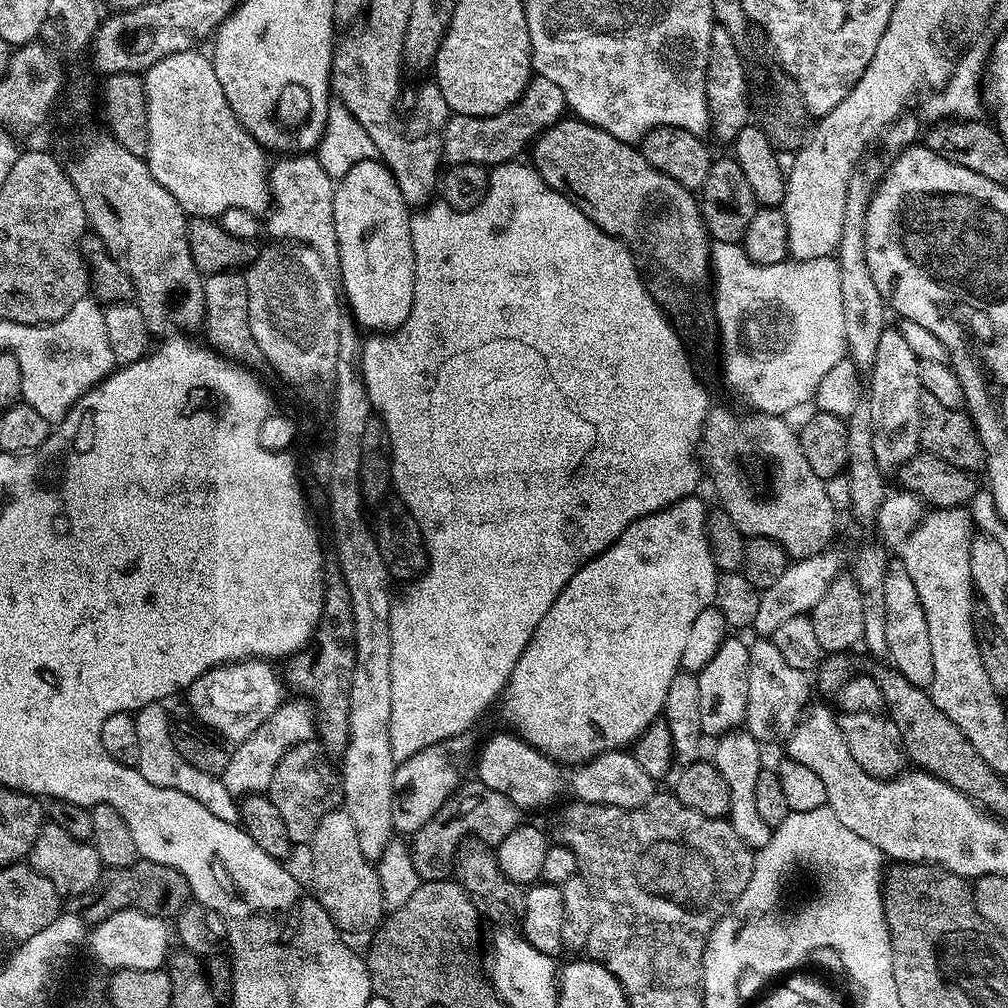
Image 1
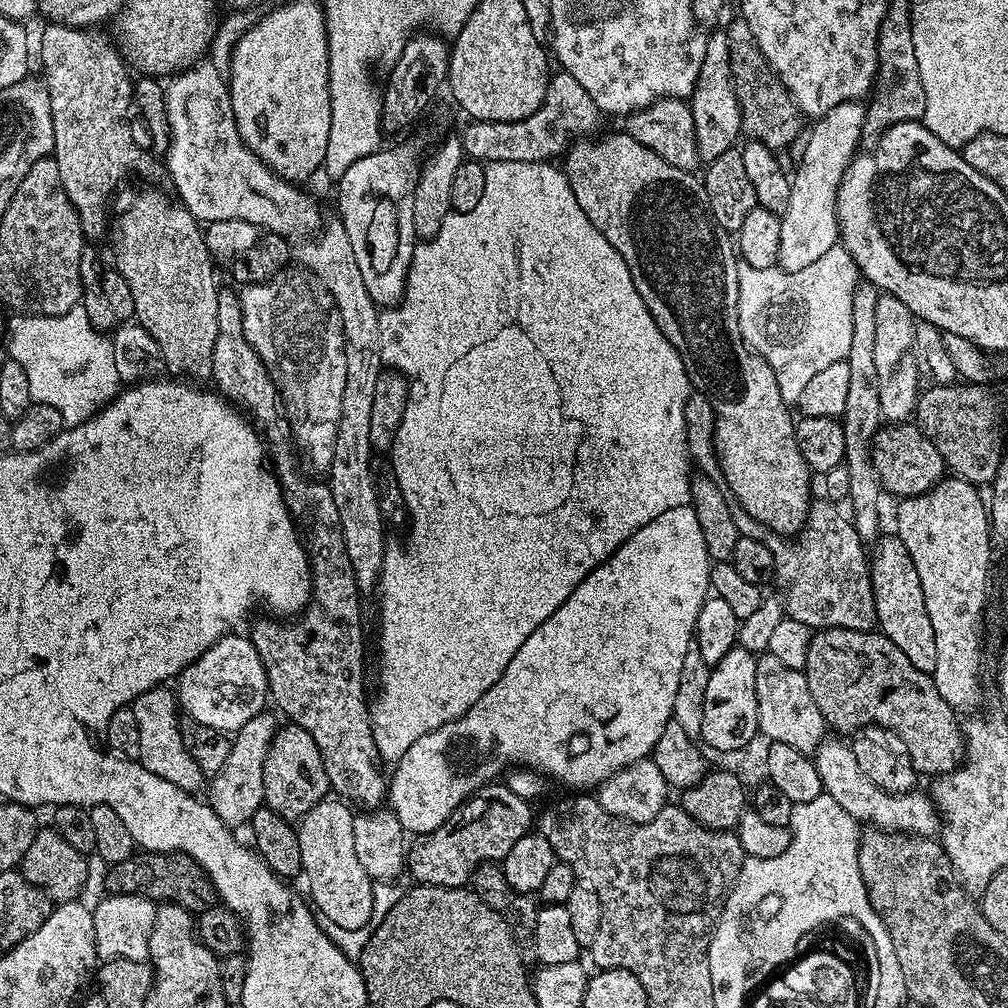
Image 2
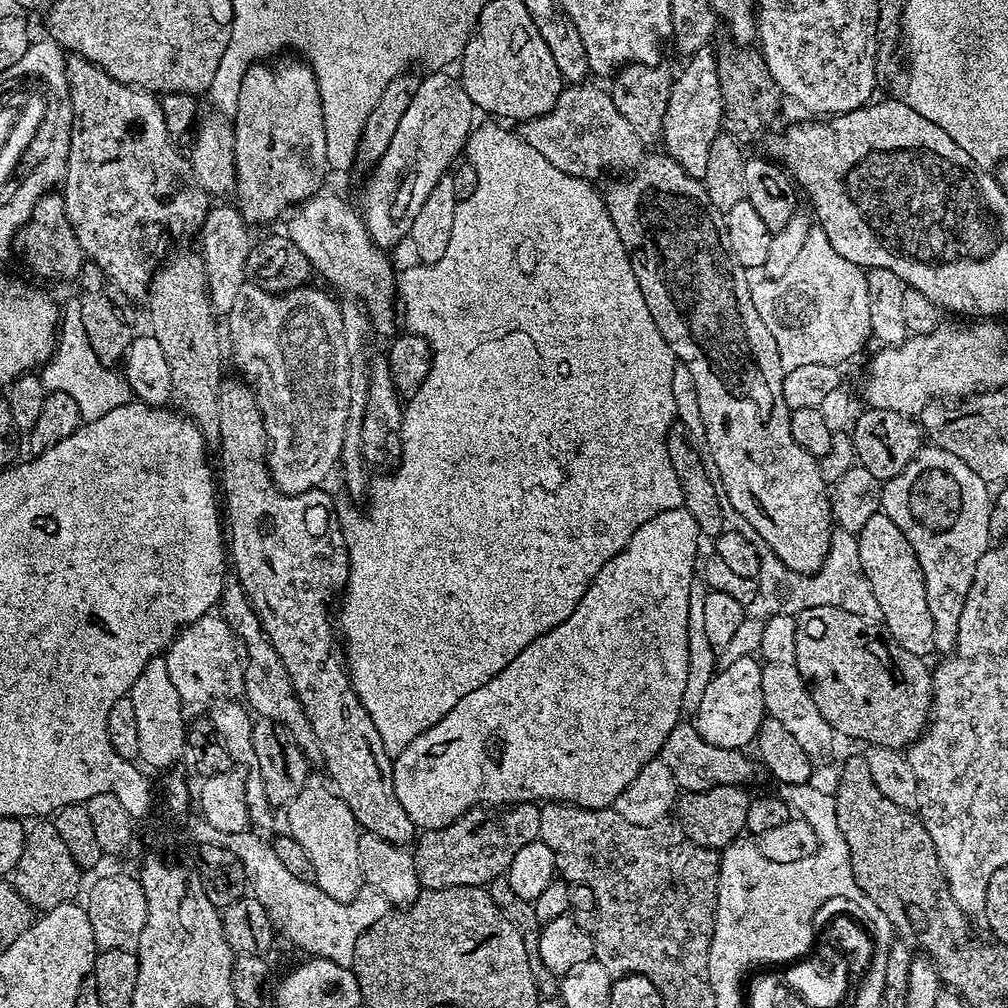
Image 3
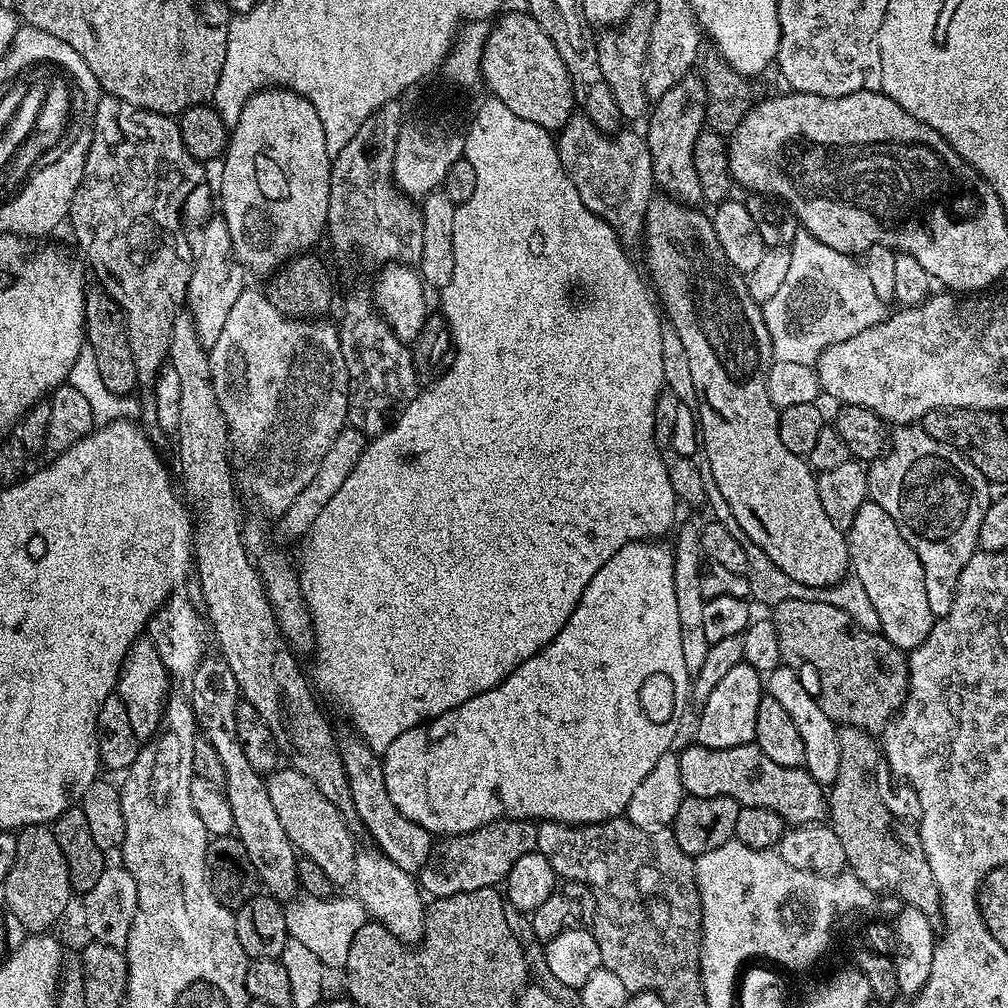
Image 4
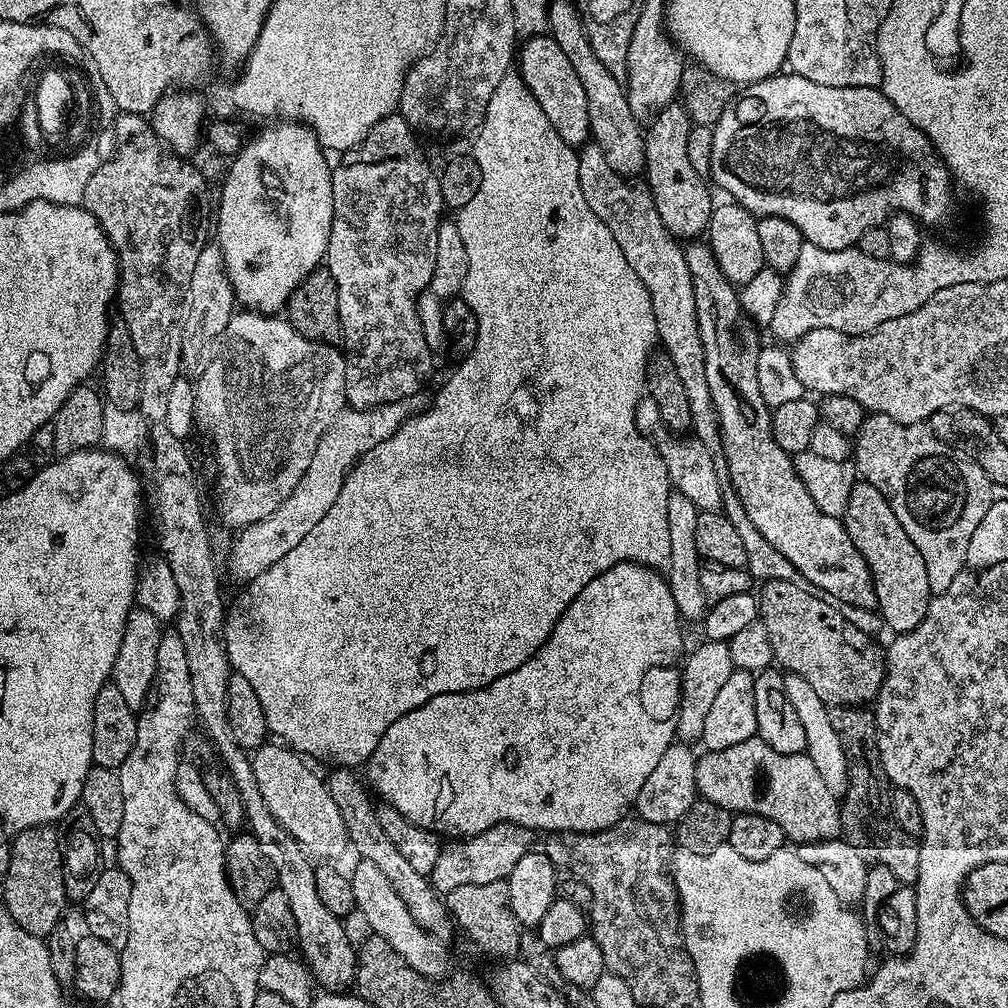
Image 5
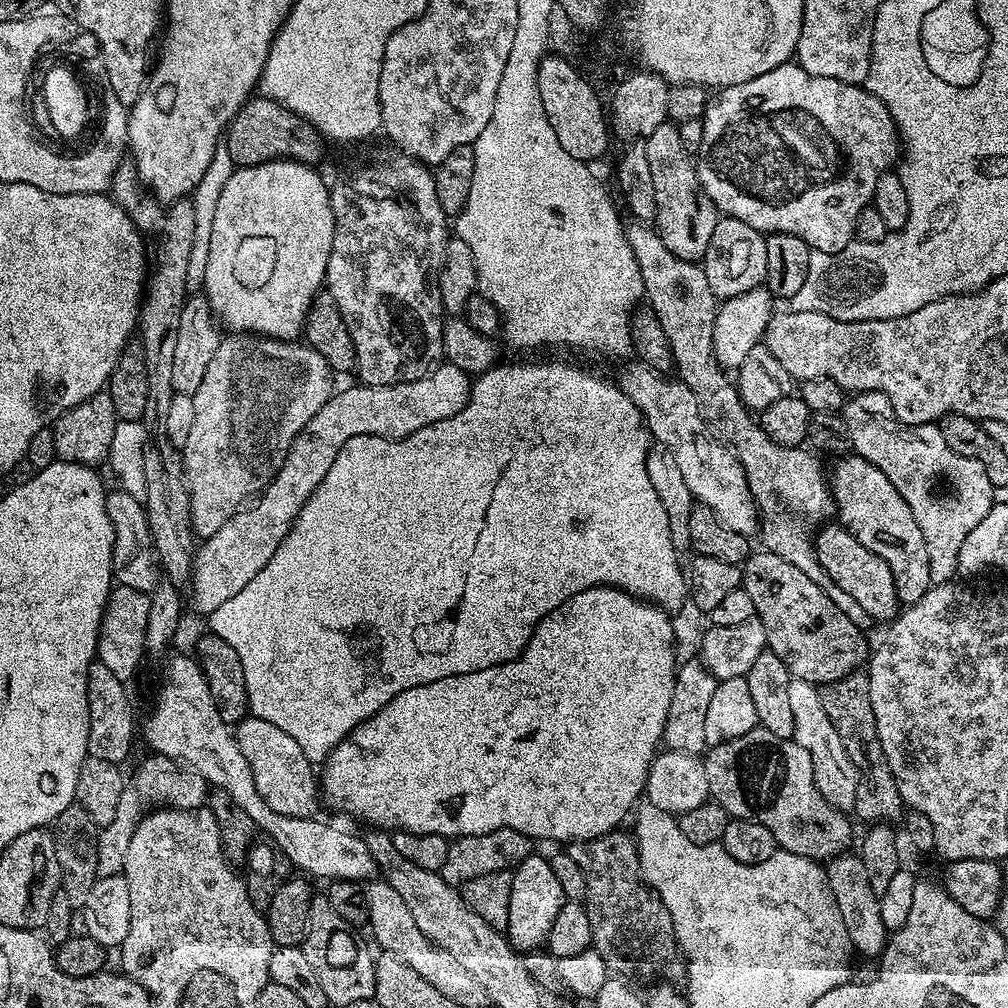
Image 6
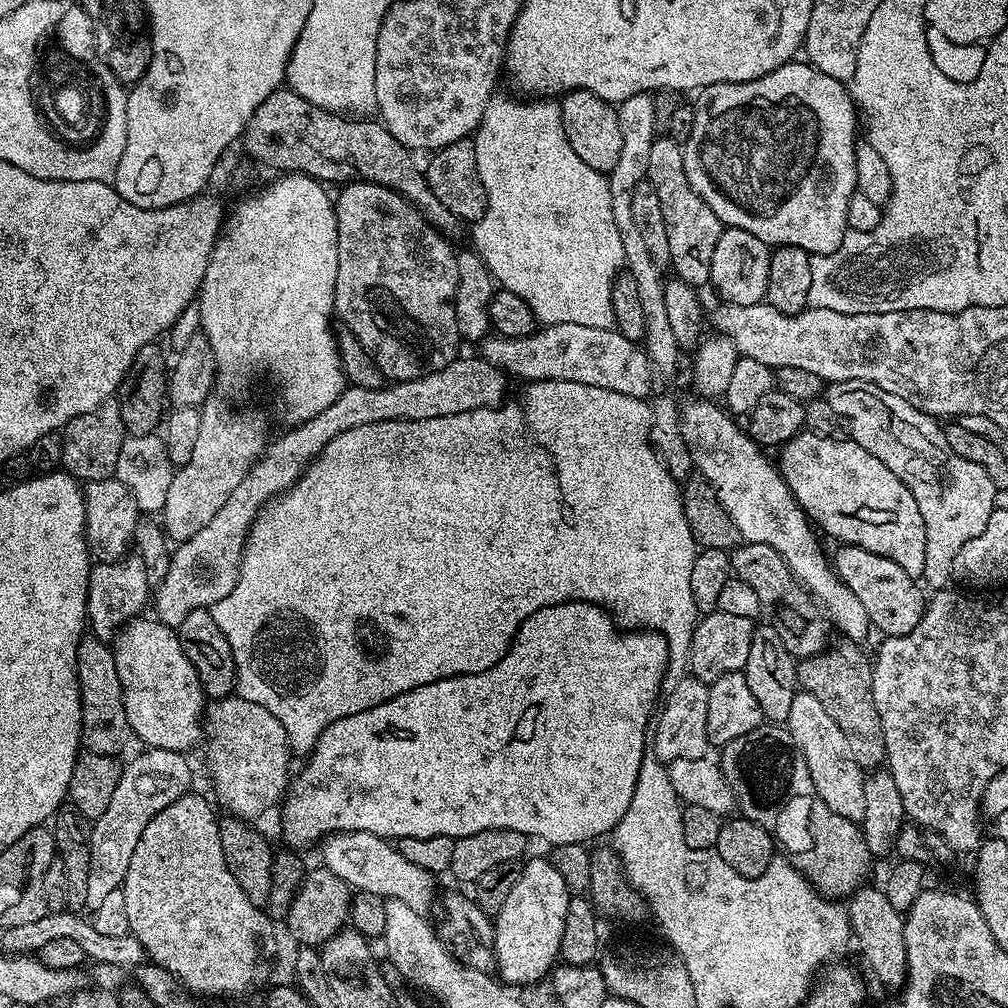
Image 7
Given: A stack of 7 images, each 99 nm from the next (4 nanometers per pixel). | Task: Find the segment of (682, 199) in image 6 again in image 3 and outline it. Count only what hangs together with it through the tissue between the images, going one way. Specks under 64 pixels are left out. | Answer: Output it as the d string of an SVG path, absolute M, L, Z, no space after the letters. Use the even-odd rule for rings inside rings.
M705 46L687 57L684 69L675 73L670 98L666 102L666 116L662 122L663 151L686 172L690 178L703 181L710 142L721 135L724 114L722 92L719 89L716 53Z

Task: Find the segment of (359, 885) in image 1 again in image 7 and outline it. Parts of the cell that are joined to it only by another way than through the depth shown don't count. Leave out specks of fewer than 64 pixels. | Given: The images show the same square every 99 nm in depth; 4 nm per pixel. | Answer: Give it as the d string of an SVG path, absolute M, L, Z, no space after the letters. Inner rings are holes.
M235 694L213 700L202 717L202 732L206 744L208 740L208 772L212 775L212 788L227 815L252 822L255 816L281 803L290 783L288 763L294 756L288 747L288 735L282 722L278 722L266 706L246 702L246 698Z

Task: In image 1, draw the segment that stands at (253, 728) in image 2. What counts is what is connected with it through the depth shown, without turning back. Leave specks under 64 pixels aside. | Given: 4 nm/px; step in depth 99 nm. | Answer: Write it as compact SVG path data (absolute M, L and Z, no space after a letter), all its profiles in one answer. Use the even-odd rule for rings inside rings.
M304 698L285 699L278 710L266 722L262 722L262 726L254 734L250 734L250 738L239 741L231 749L232 757L222 777L226 790L230 790L230 794L237 798L267 793L270 778L274 778L274 770L278 770L278 764L288 750L295 744L313 739L317 732L313 705Z

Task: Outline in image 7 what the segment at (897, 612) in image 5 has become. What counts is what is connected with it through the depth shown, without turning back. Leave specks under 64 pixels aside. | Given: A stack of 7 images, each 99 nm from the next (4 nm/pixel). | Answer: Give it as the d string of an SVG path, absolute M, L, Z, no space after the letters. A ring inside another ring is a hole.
M801 430L779 445L778 452L780 477L786 482L796 505L821 533L824 531L826 535L833 536L840 544L862 546L862 550L890 558L890 562L898 562L898 566L902 566L902 570L914 578L923 577L926 522L922 522L922 510L918 510L918 502L914 502L914 494L910 494L908 487L889 468L882 466L882 462L878 462L870 450L862 450L862 446L858 446L858 442L851 438L819 436Z

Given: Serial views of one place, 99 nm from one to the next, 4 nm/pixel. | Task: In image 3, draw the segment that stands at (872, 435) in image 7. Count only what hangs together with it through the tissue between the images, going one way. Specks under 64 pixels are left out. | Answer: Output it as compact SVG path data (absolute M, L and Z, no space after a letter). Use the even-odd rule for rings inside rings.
M922 446L912 461L894 478L883 481L880 490L880 507L906 534L906 542L922 566L926 582L926 606L934 618L936 652L947 654L956 646L958 618L966 606L966 594L974 576L978 558L990 547L990 510L993 501L987 496L987 486L970 466L935 446Z

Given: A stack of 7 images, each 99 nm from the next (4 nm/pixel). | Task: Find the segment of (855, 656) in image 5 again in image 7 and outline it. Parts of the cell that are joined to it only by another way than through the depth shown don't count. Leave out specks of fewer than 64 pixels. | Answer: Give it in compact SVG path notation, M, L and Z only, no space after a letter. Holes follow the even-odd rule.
M741 542L731 549L730 559L735 579L754 589L754 595L758 598L761 613L767 617L772 627L780 635L786 650L793 658L817 656L829 647L828 628L830 632L830 621L828 617L824 615L820 605L813 600L812 593L797 580L796 575L790 570L790 566L782 558L782 554L778 550L774 550L774 546L762 542Z

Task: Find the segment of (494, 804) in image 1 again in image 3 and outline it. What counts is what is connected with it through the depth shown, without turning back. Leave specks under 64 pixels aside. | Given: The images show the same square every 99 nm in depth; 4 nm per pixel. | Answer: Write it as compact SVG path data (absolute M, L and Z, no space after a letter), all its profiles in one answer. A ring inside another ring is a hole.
M535 803L513 804L499 810L489 810L477 806L472 811L445 828L429 828L415 841L412 857L416 873L420 879L421 889L449 888L450 886L488 886L493 880L499 880L507 873L510 862L514 862L514 854L522 850L522 846L530 846L530 842L538 839L538 814L540 808Z

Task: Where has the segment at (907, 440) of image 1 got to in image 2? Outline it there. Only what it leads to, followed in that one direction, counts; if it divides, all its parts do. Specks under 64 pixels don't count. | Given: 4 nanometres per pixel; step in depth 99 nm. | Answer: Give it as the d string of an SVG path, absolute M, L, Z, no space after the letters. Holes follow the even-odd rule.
M880 294L878 296L878 304L874 306L874 366L878 366L878 390L880 391L880 414L885 421L888 422L908 422L913 419L916 410L916 398L922 391L922 377L920 371L917 370L915 363L911 357L912 347L914 346L914 334L916 333L916 325L918 321L912 312L906 306L902 306L902 302L898 302L896 296Z

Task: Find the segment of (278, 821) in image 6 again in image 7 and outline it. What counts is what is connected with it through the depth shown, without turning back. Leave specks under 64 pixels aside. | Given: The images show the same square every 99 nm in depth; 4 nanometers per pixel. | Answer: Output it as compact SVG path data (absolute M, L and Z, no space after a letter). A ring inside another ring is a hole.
M155 618L128 621L116 633L114 666L118 666L118 682L122 686L122 702L126 706L126 722L131 735L148 748L174 750L185 754L202 740L202 717L206 697L198 674L182 650L179 635ZM337 832L327 837L319 848L324 859L321 860L323 867L338 874L338 878L356 892L369 892L384 899L406 902L410 910L421 914L428 914L431 910L436 892L435 875L406 862L406 858L398 854L395 845L385 837L369 832Z

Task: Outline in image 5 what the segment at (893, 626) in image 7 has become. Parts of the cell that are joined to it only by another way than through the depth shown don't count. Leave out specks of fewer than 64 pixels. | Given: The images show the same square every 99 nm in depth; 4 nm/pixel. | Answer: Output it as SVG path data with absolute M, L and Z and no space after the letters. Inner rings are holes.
M689 243L684 248L684 257L686 266L690 266L690 278L694 286L696 317L706 358L706 384L710 386L712 409L716 411L720 423L720 448L722 453L724 452L724 464L728 467L732 488L744 507L743 515L750 522L754 522L754 526L758 526L758 534L762 534L762 538L766 538L766 542L770 542L770 546L774 546L774 550L778 550L782 558L786 558L786 562L794 566L801 581L807 582L813 589L841 605L853 604L856 610L875 609L876 591L872 581L872 569L869 568L866 558L862 558L858 546L854 546L843 523L837 517L822 514L822 510L818 510L818 502L810 498L810 490L806 490L802 478L798 478L793 457L786 450L782 450L778 442L774 442L772 413L758 390L761 329L745 315L737 289L726 278L726 274L722 274L708 243Z

